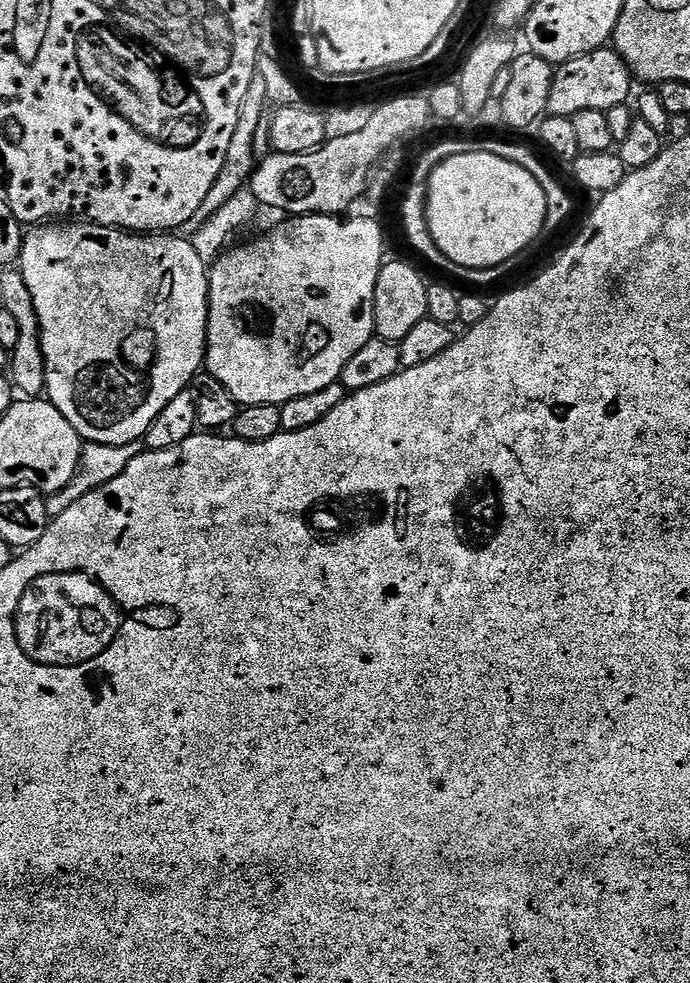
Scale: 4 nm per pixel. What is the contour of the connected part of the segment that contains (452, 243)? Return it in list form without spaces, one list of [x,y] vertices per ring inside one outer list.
[[[469,150],[451,156],[437,164],[436,169],[428,175],[428,229],[438,250],[442,250],[442,254],[446,254],[446,258],[458,266],[499,269],[499,264],[526,251],[535,242],[536,235],[545,231],[544,219],[547,213],[548,194],[538,178],[534,178],[530,170],[522,170],[522,166],[496,155],[492,150]]]

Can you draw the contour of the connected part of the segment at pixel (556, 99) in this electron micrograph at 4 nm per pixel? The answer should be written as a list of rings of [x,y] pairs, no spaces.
[[[605,46],[590,54],[582,54],[570,62],[559,65],[553,71],[547,115],[573,116],[582,110],[609,112],[614,106],[629,103],[633,95],[632,84],[634,85],[634,77],[625,68],[623,60],[616,55],[615,48]]]

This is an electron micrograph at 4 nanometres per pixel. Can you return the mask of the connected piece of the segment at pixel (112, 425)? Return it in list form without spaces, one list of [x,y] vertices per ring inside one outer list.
[[[45,222],[37,224],[27,229],[24,237],[24,245],[20,251],[18,261],[18,271],[26,278],[26,286],[30,290],[30,298],[34,298],[34,310],[36,317],[40,323],[40,352],[44,356],[46,362],[46,396],[51,400],[52,404],[65,415],[67,422],[74,426],[74,430],[78,432],[84,442],[90,444],[105,444],[106,446],[122,446],[123,444],[135,444],[143,441],[144,436],[150,430],[150,426],[154,422],[154,418],[158,418],[158,414],[162,414],[163,408],[167,406],[173,398],[178,398],[178,394],[182,394],[195,381],[198,373],[206,364],[206,343],[208,328],[208,274],[209,265],[202,262],[202,258],[198,258],[198,250],[194,250],[191,239],[180,237],[180,234],[137,234],[129,232],[123,228],[107,228],[104,224],[93,224],[91,222]]]

